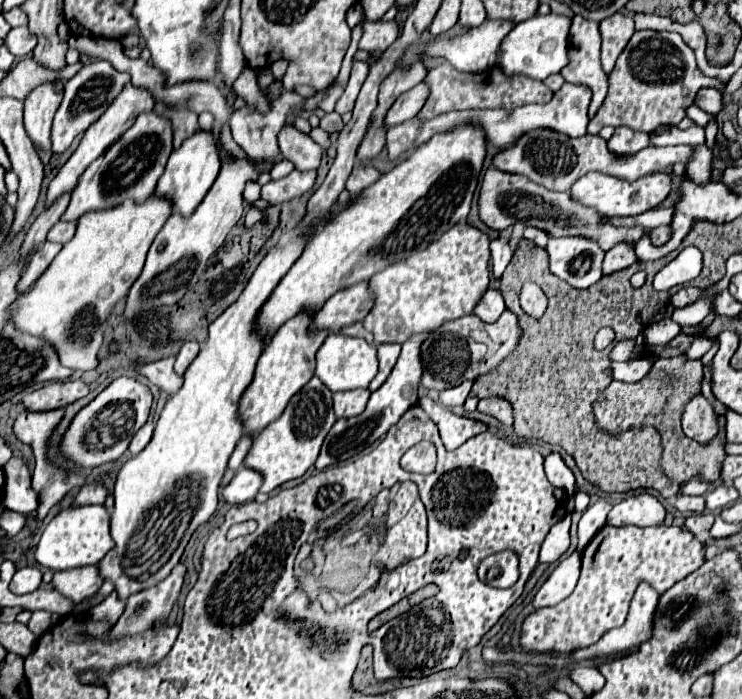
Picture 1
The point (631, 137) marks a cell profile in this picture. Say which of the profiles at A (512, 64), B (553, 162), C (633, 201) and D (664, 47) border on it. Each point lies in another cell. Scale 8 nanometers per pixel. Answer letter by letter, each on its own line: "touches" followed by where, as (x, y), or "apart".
A: apart
B: touches (624, 154)
C: apart
D: touches (631, 128)

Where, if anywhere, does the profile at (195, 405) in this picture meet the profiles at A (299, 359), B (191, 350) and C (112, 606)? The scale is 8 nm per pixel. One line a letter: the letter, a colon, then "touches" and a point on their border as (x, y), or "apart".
A: touches (245, 390)
B: touches (192, 361)
C: touches (117, 596)

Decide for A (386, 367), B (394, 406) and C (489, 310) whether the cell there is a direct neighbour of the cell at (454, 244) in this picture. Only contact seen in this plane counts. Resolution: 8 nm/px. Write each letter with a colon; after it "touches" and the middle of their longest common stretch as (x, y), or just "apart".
A: touches (389, 342)
B: touches (413, 336)
C: touches (480, 301)

